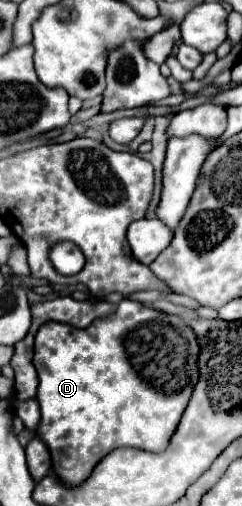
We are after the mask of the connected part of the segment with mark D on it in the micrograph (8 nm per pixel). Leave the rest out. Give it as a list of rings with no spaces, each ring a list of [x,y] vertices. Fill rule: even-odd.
[[[122,299],[112,315],[94,319],[92,325],[86,329],[72,329],[70,325],[50,321],[50,323],[44,323],[40,331],[36,333],[34,367],[40,377],[36,399],[40,403],[40,415],[42,415],[36,435],[46,443],[48,451],[52,453],[50,455],[52,471],[64,485],[80,487],[92,475],[100,459],[104,459],[116,447],[138,447],[144,451],[158,453],[168,445],[188,405],[192,387],[184,387],[180,393],[174,393],[174,395],[166,395],[152,389],[152,385],[136,377],[136,369],[132,369],[122,345],[124,333],[128,333],[130,329],[136,329],[136,325],[142,325],[144,321],[156,321],[156,319],[168,321],[168,315],[156,309],[150,309],[142,303]]]

